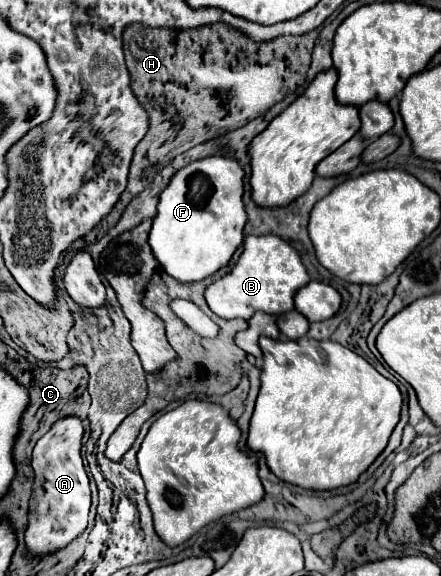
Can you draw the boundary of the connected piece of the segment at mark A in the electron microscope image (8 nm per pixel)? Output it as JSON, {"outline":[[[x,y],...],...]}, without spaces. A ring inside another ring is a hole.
{"outline":[[[68,416],[58,420],[44,438],[40,438],[32,452],[34,468],[34,492],[30,500],[30,524],[26,530],[28,552],[46,556],[54,550],[64,548],[76,536],[80,536],[88,524],[90,510],[90,488],[88,476],[80,458],[82,446],[82,422],[80,418]]]}

